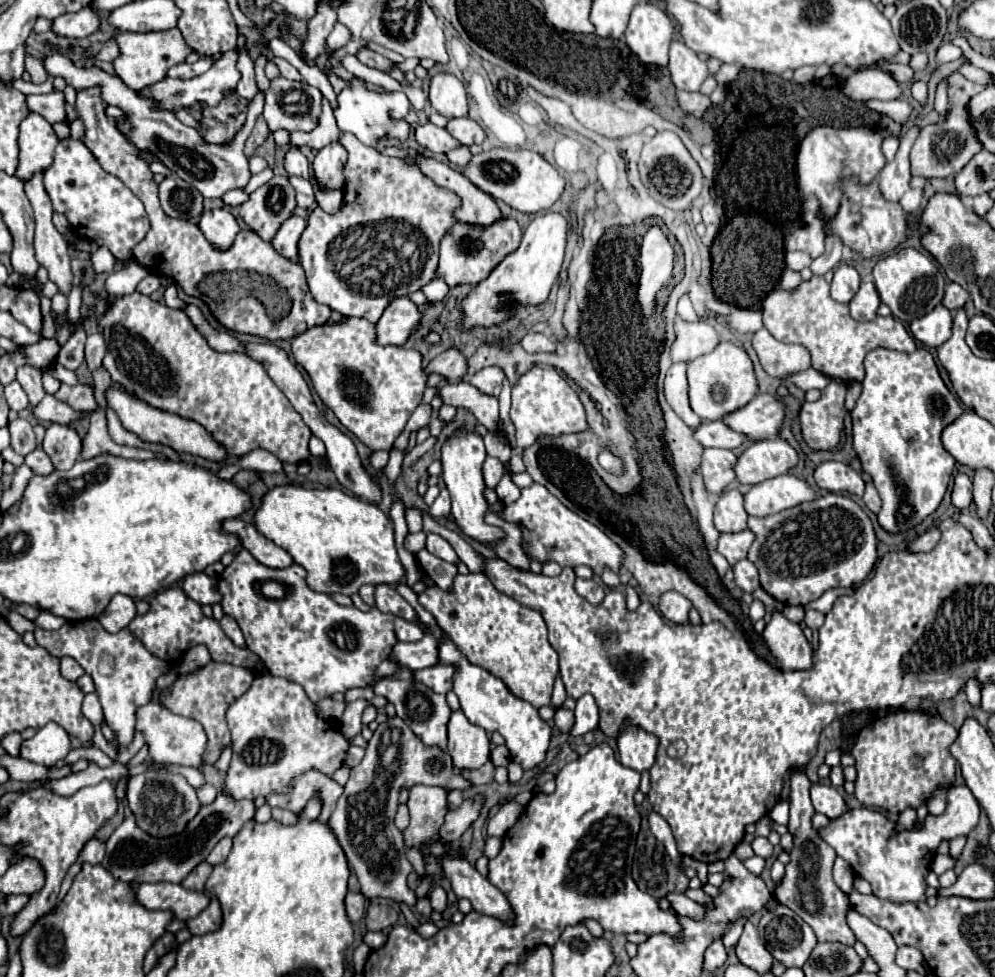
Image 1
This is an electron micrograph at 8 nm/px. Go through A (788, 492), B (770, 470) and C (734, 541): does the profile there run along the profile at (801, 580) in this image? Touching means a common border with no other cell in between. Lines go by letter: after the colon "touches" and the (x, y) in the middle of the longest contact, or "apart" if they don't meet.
A: touches (783, 509)
B: apart
C: touches (753, 540)

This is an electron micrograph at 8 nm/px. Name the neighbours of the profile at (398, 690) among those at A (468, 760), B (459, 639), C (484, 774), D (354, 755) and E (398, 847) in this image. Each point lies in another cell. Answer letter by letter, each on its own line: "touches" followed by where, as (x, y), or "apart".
A: touches (446, 730)
B: apart
C: apart
D: apart
E: touches (417, 735)

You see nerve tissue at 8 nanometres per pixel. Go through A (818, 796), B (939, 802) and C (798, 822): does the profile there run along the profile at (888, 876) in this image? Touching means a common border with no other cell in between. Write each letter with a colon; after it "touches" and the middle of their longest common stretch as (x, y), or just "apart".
A: touches (841, 815)
B: touches (945, 805)
C: touches (827, 842)

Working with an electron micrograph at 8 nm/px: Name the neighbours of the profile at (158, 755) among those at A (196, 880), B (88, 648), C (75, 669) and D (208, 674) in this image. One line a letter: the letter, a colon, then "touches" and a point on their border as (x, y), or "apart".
A: apart
B: touches (136, 711)
C: apart
D: touches (191, 719)

